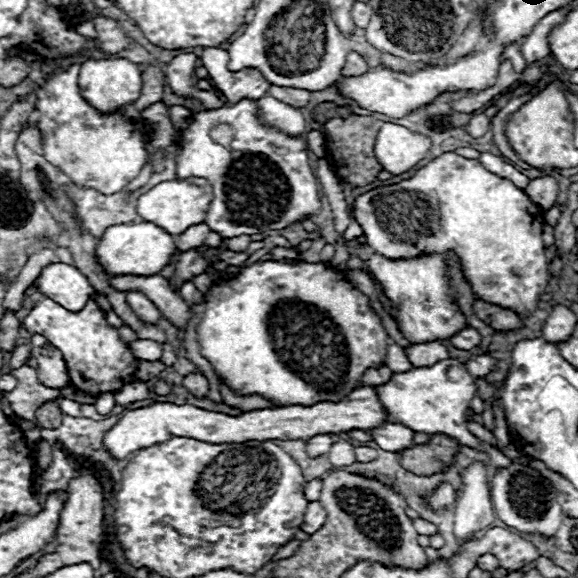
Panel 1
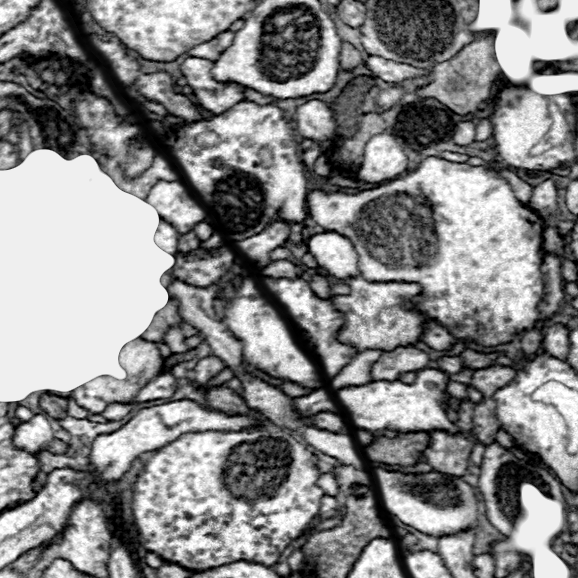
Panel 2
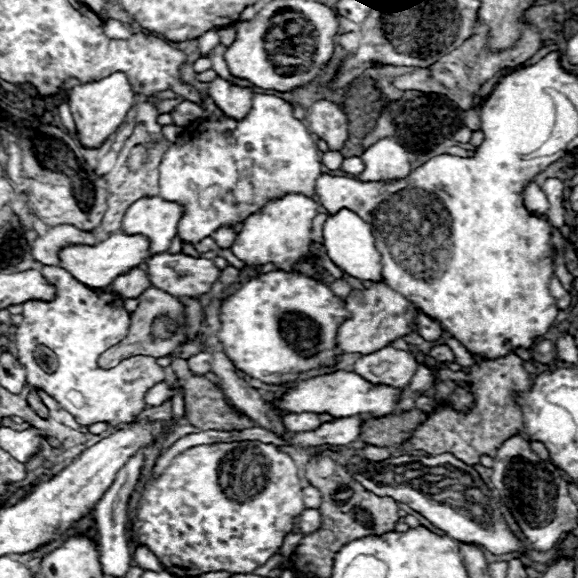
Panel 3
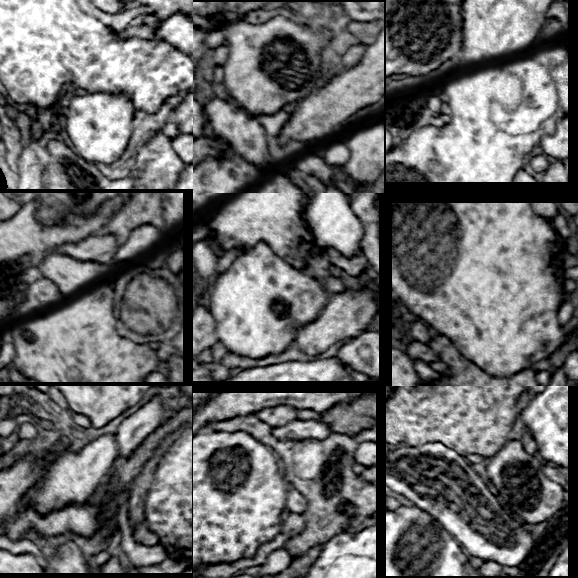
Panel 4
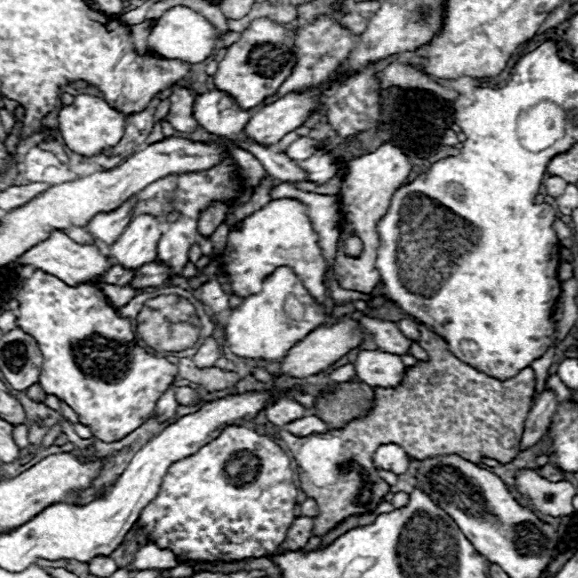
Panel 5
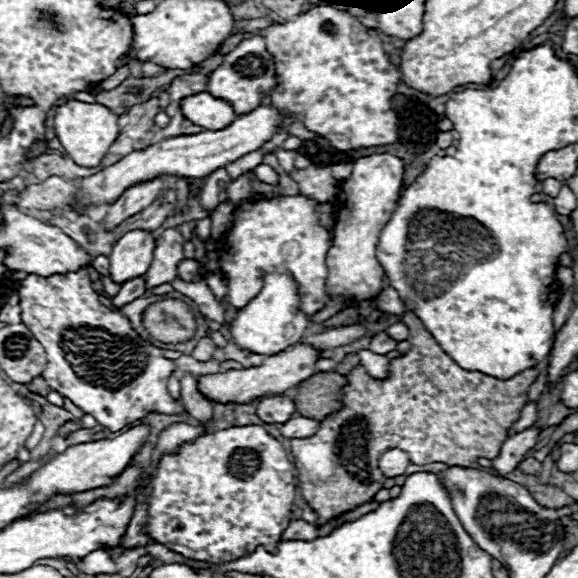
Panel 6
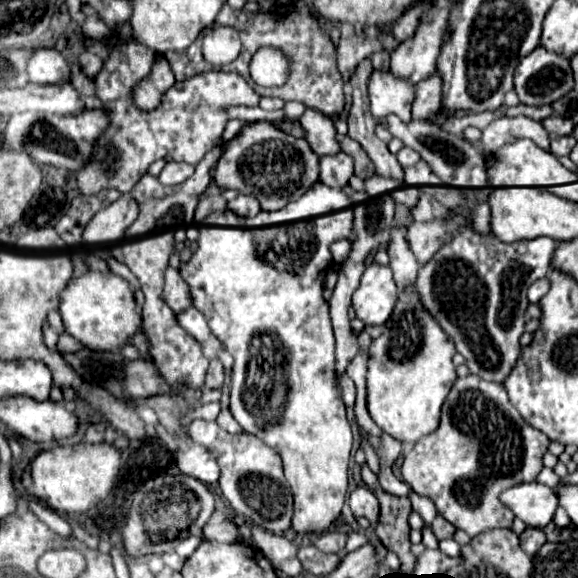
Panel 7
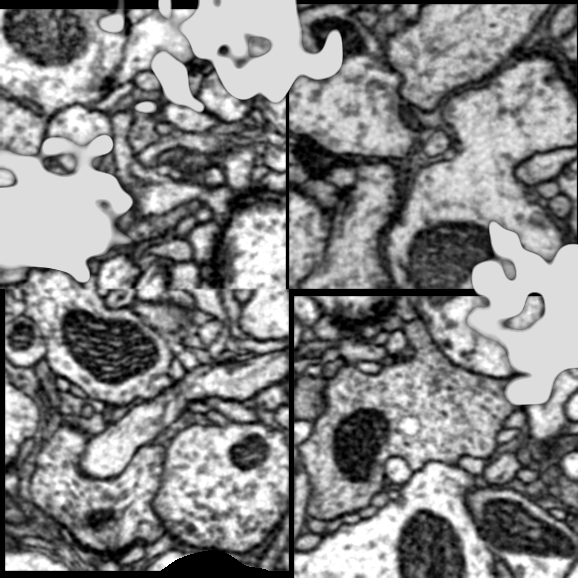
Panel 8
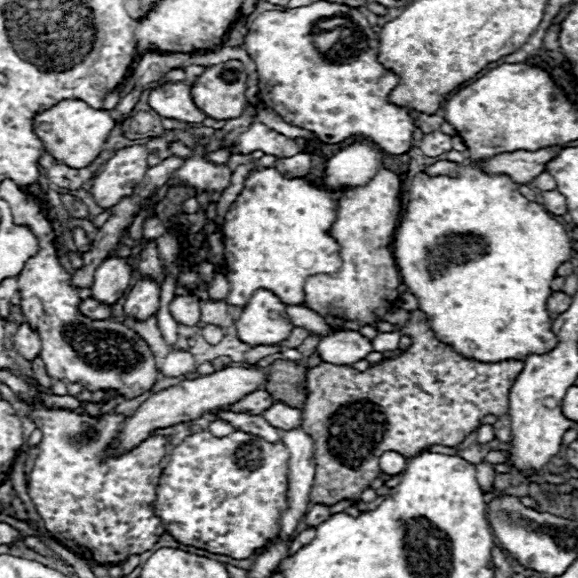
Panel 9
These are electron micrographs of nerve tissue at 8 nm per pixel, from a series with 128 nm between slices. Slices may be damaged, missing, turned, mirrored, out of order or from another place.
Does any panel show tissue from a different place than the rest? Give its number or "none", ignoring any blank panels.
7

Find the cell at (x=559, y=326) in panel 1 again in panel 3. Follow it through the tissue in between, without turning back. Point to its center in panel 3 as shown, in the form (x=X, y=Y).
(x=565, y=348)

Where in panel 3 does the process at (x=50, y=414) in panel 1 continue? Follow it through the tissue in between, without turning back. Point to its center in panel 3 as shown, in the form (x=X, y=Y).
(x=35, y=401)

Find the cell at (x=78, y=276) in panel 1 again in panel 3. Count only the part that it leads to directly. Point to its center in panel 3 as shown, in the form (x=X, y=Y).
(x=0, y=292)

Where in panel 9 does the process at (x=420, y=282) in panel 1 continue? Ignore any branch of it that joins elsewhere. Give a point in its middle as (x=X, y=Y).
(x=187, y=402)

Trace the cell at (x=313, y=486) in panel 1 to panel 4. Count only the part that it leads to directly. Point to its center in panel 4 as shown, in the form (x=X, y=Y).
(x=295, y=503)

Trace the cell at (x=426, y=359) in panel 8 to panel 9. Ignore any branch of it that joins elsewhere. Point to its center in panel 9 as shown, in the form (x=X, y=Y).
(x=429, y=396)

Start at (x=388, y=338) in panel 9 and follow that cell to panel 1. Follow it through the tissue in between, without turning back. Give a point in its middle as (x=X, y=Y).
(x=467, y=339)

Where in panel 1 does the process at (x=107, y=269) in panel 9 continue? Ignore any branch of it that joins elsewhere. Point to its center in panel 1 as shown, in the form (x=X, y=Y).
(x=175, y=206)

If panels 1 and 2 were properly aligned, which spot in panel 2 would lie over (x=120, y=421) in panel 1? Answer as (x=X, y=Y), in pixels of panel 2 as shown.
(x=129, y=416)

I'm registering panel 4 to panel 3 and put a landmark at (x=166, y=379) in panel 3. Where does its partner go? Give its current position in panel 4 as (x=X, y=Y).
(x=151, y=365)

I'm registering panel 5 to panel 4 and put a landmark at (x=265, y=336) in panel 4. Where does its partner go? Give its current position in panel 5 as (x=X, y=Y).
(x=276, y=351)

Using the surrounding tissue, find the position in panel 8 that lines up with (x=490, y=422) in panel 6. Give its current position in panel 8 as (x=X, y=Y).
(x=494, y=429)

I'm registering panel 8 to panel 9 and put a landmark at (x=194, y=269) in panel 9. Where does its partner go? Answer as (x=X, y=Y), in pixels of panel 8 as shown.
(x=190, y=278)

